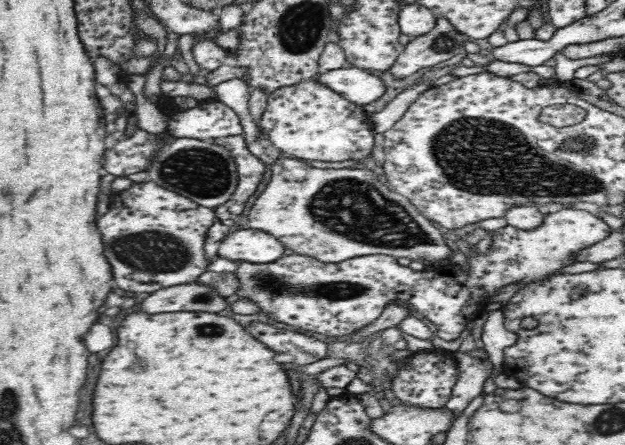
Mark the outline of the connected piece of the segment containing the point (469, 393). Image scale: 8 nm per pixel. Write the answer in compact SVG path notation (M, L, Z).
M458 350L455 352L459 370L459 379L451 392L446 409L452 411L454 418L460 416L463 410L476 398L486 382L486 378L492 375L492 363L474 359L466 353Z

